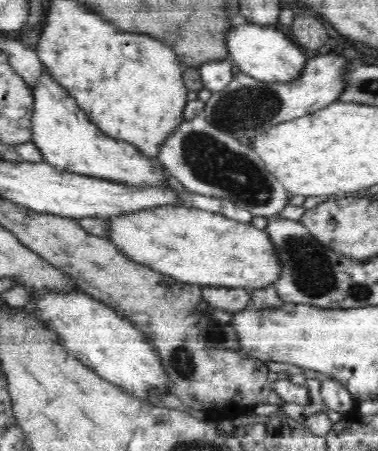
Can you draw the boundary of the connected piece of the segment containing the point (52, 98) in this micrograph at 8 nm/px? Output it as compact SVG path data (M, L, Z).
M44 67L33 83L32 139L44 157L44 162L61 171L97 179L120 181L129 185L167 185L165 167L158 158L146 159L129 143L108 137L92 123L62 84Z

